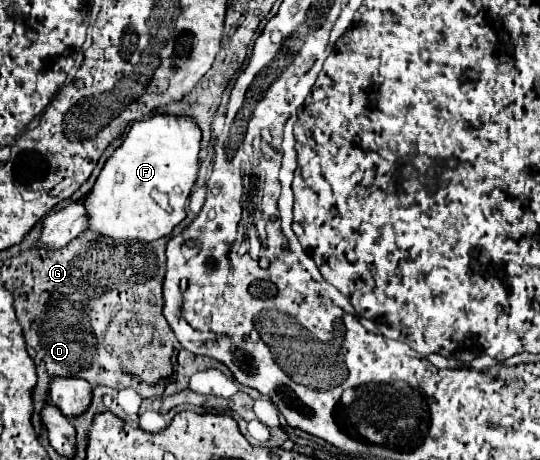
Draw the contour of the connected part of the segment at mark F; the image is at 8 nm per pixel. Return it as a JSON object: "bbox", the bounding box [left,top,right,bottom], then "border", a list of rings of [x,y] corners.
{"bbox":[85,114,201,242],"border":[[[155,114],[147,120],[135,122],[127,132],[123,144],[105,162],[93,190],[85,198],[89,230],[95,230],[113,240],[145,240],[153,242],[171,236],[173,228],[187,216],[187,198],[199,172],[199,142],[201,130],[195,116],[189,114]]]}

